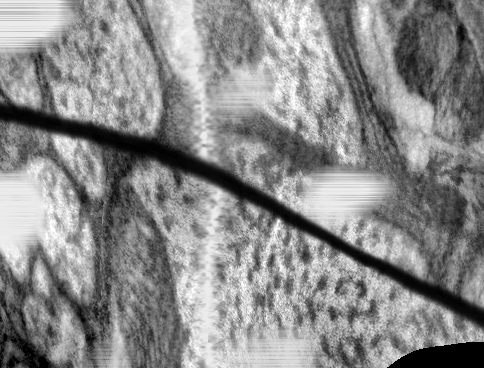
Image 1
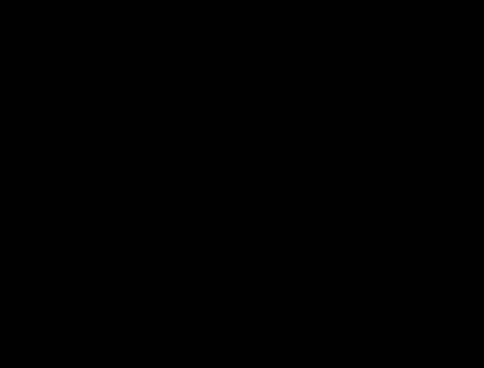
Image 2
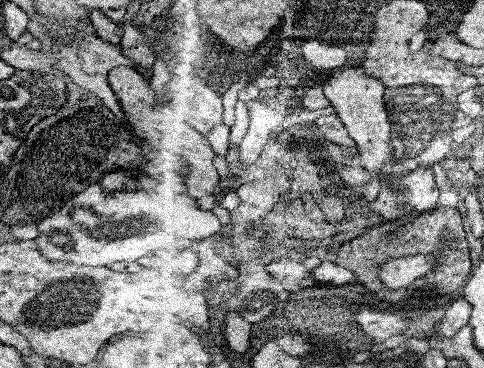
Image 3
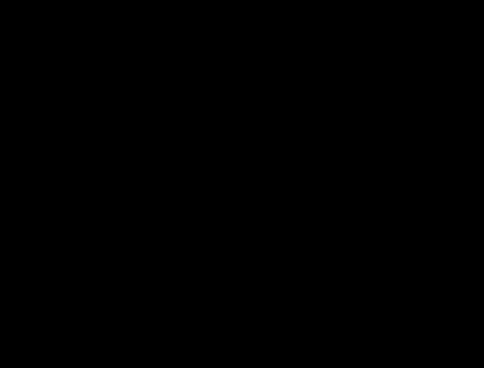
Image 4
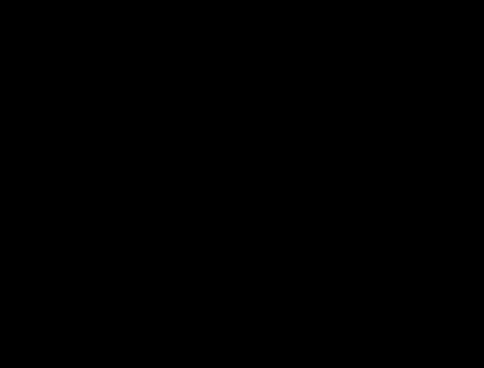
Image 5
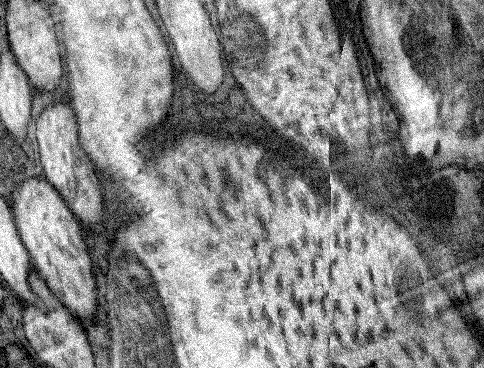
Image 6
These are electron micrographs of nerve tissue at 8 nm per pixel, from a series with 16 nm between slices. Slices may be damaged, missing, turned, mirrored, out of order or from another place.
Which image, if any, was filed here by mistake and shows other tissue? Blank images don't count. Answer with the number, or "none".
3

